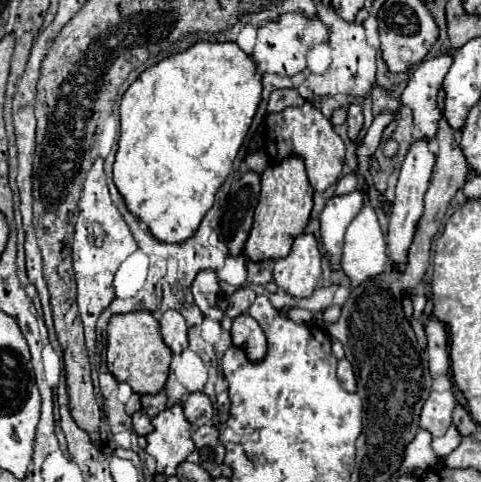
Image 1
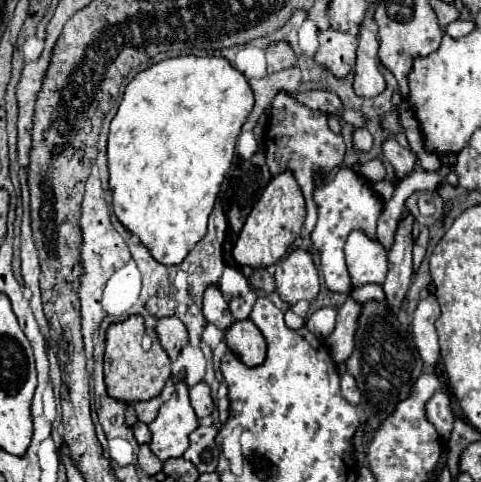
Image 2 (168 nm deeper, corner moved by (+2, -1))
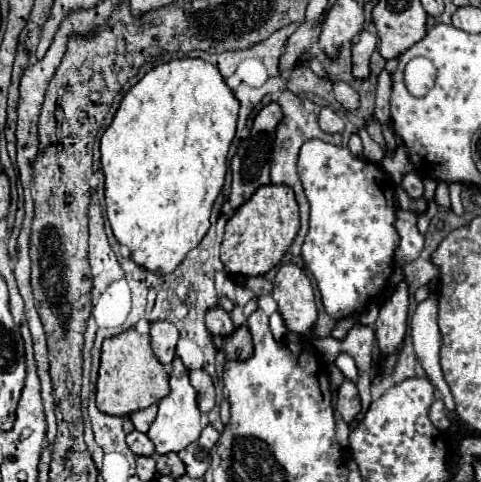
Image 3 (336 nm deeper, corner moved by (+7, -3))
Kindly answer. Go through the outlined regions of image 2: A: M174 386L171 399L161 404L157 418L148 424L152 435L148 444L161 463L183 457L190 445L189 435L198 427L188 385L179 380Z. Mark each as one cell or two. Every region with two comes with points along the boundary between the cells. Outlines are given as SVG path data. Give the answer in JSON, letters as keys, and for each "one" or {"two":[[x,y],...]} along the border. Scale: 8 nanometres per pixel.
{"A":"one"}

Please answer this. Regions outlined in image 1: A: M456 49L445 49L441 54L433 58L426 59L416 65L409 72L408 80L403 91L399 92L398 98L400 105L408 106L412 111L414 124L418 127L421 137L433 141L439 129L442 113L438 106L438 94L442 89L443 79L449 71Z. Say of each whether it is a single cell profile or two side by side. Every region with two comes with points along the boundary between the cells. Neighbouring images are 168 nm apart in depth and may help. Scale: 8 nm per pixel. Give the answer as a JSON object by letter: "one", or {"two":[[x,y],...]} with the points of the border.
{"A":"one"}

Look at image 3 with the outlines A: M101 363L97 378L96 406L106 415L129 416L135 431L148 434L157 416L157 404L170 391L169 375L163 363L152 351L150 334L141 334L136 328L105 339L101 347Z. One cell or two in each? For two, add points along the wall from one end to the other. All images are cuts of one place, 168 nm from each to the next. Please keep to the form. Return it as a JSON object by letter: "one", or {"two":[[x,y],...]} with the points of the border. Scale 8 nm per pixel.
{"A":{"two":[[156,404],[150,404],[136,410],[129,416]]}}

